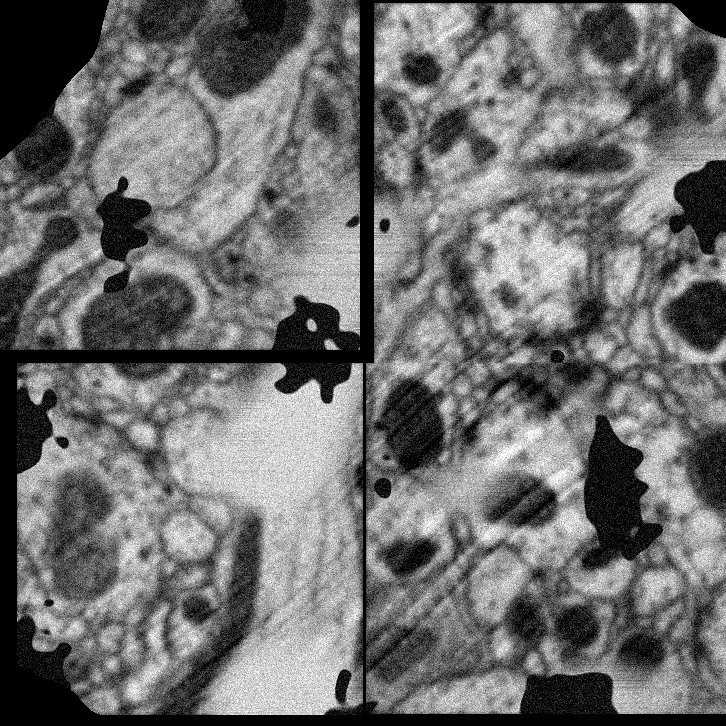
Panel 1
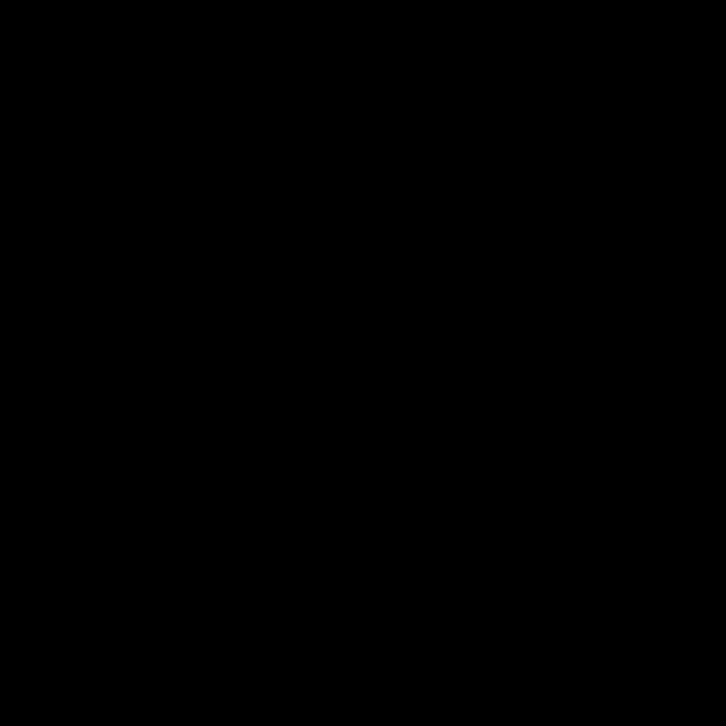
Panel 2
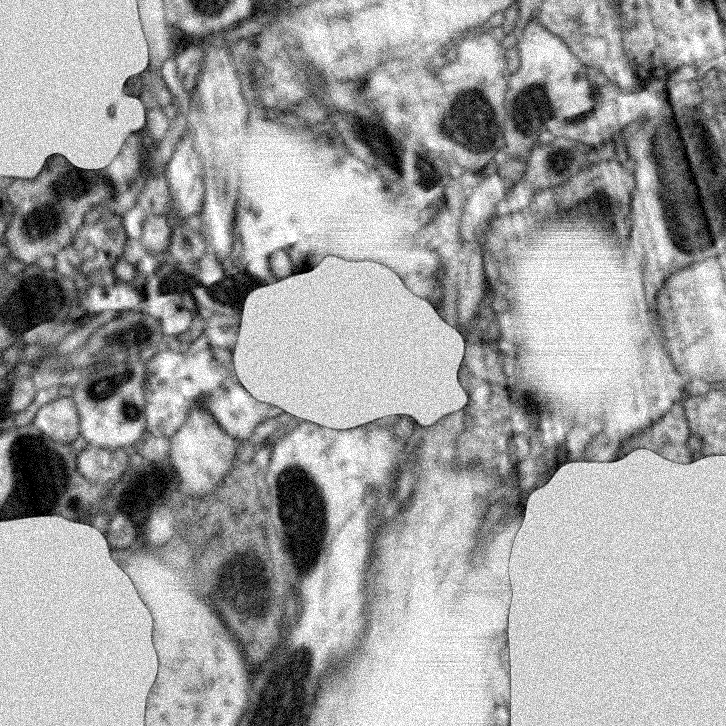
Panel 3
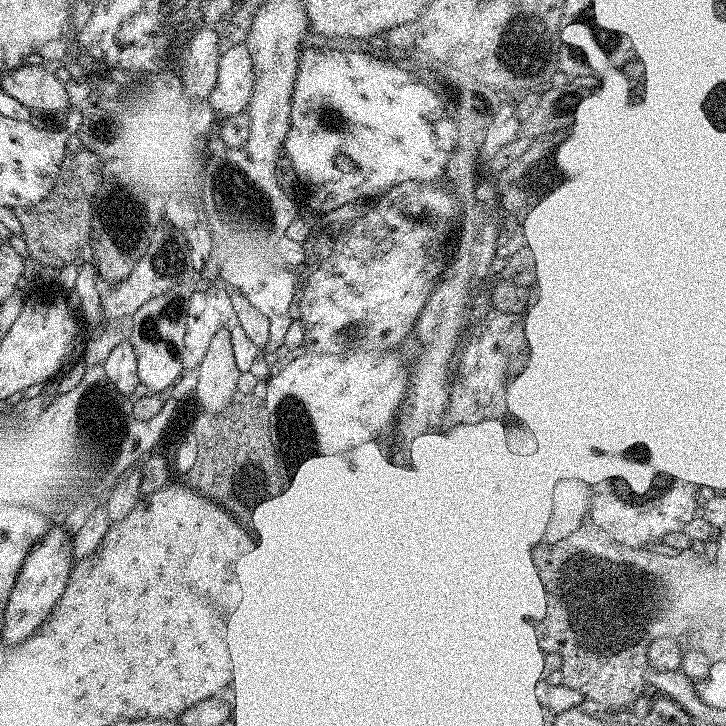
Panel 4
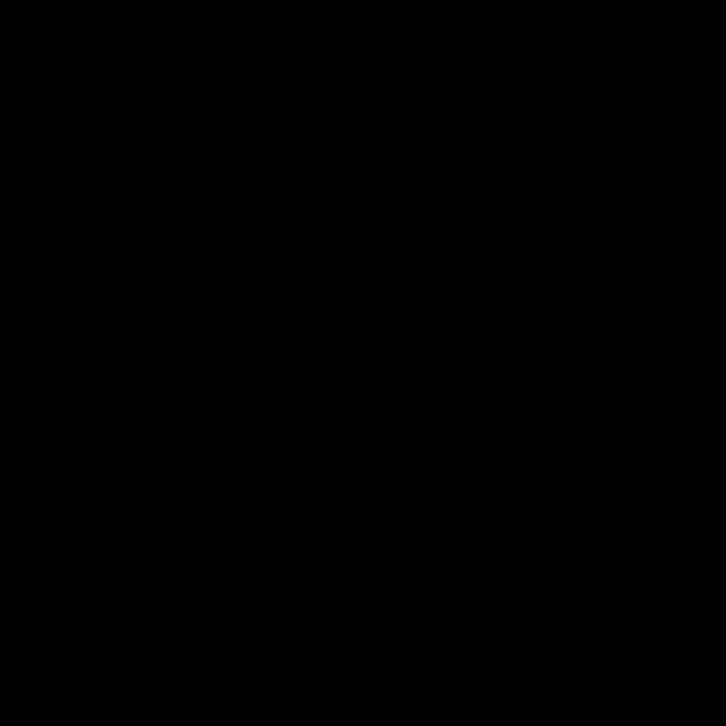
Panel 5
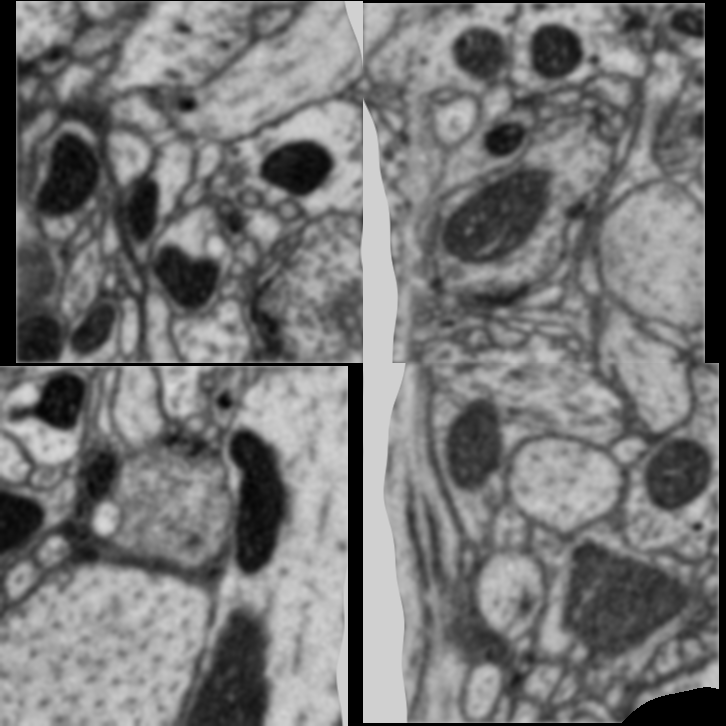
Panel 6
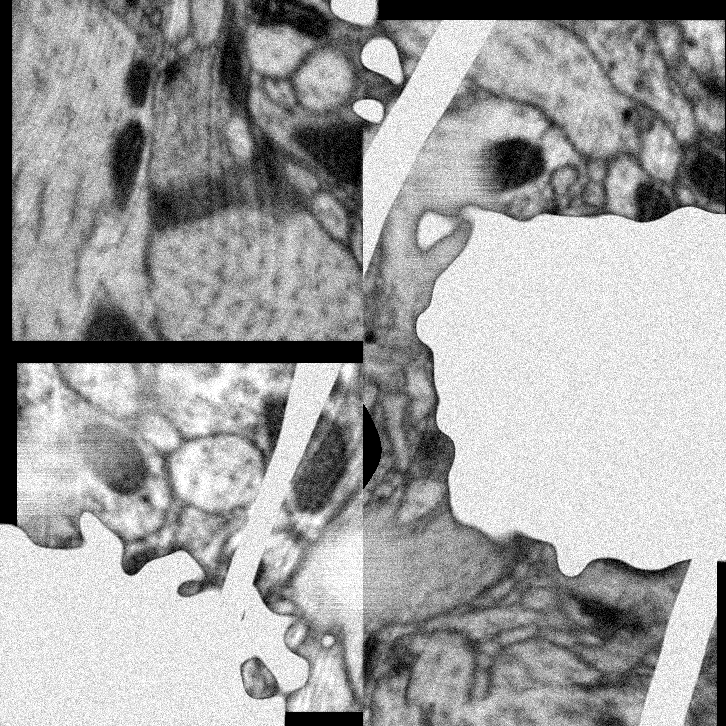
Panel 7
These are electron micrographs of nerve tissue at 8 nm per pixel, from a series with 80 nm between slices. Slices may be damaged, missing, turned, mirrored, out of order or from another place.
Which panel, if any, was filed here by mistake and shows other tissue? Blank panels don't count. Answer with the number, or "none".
none

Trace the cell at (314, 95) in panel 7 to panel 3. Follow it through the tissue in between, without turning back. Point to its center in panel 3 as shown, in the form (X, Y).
(57, 419)

